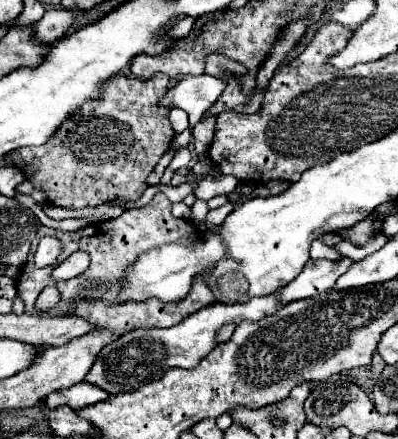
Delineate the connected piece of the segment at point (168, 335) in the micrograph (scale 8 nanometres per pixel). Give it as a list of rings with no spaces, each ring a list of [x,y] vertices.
[[[279,287],[275,293],[253,297],[247,303],[213,303],[209,307],[203,307],[195,311],[193,315],[185,317],[181,323],[167,327],[167,329],[137,329],[127,335],[121,335],[115,343],[109,343],[103,347],[103,351],[97,355],[91,371],[85,375],[85,381],[91,385],[101,387],[109,395],[119,393],[131,393],[139,387],[153,383],[161,379],[169,369],[181,367],[181,369],[193,369],[195,363],[205,359],[215,345],[217,345],[217,333],[227,323],[241,323],[241,321],[261,321],[267,315],[273,315],[283,307],[281,303],[281,291],[285,287]]]

